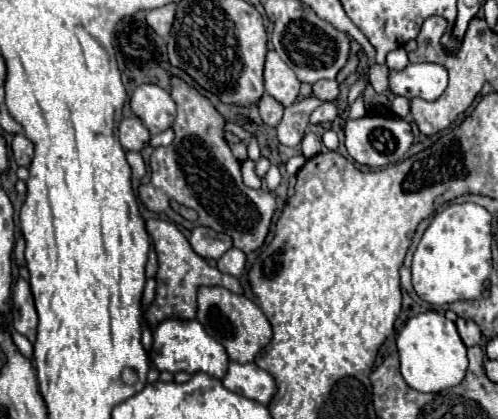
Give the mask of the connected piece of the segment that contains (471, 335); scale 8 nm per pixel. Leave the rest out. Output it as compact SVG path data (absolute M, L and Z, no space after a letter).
M457 318L457 330L459 330L459 336L463 340L463 344L469 348L469 346L475 346L481 342L481 330L479 326L473 322L473 320L465 320L465 318Z

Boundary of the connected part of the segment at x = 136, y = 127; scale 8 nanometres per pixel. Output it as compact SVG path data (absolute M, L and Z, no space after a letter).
M129 116L129 118L123 118L121 124L119 124L119 140L121 140L121 146L125 148L125 152L139 152L147 142L149 142L151 134L149 130L143 126L143 122L137 118L137 116Z

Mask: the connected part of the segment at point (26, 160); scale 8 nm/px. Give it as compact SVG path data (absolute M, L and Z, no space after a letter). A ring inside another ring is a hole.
M15 134L13 142L11 142L11 150L13 150L13 158L15 158L17 166L29 166L31 164L33 142L29 138L25 138L23 134Z

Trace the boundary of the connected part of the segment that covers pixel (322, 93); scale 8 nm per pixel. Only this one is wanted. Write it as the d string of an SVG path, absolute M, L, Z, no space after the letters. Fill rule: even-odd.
M321 80L313 84L313 96L319 100L333 100L339 96L339 84L335 80Z

